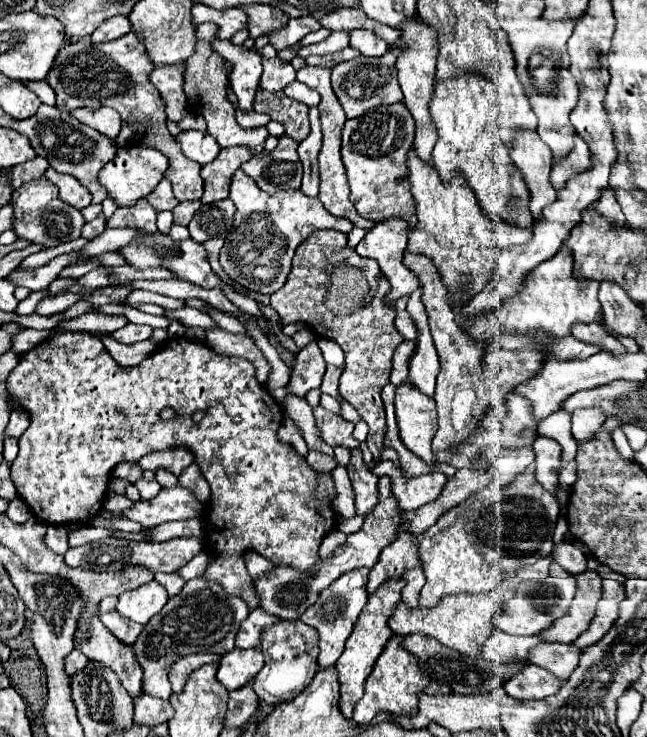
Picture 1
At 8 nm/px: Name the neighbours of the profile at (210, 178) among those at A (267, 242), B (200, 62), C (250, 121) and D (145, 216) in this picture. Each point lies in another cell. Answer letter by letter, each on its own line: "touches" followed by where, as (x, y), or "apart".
A: touches (230, 181)
B: touches (239, 145)
C: apart
D: apart

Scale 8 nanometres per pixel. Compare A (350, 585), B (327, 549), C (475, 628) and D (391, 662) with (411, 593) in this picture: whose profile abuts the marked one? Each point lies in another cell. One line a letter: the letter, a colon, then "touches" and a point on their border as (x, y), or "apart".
A: apart
B: apart
C: touches (409, 606)
D: apart

